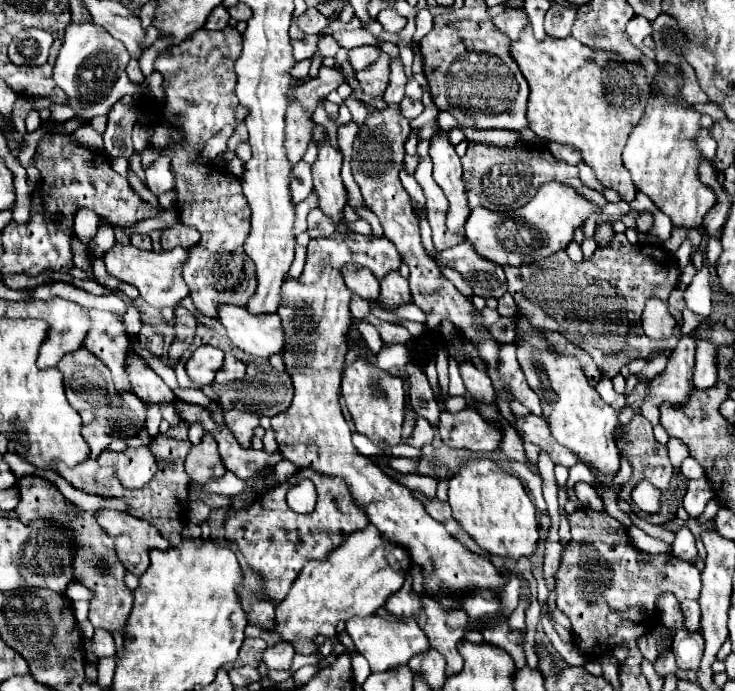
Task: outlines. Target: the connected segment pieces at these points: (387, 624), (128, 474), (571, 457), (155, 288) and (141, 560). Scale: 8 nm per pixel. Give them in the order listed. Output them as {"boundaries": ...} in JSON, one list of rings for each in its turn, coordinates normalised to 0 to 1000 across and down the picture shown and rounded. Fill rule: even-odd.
{"boundaries":[[[[512,890],[498,893],[498,896],[479,893],[471,904],[471,913],[479,922],[487,945],[501,957],[506,974],[520,974],[520,971],[552,962],[563,948],[571,948],[585,939],[582,922],[577,922],[577,913],[571,913],[566,899],[561,899],[561,896],[528,899],[528,896],[520,896]]],[[[171,647],[163,656],[144,650],[136,658],[136,667],[158,676],[163,696],[177,708],[196,705],[212,685],[212,667],[201,647]]],[[[699,601],[702,603],[702,615],[699,621],[705,624],[705,630],[718,638],[718,641],[727,641],[732,647],[737,647],[748,664],[754,670],[762,670],[762,673],[770,673],[770,676],[778,676],[784,673],[784,658],[773,650],[767,650],[748,627],[746,621],[746,612],[737,606],[737,603],[729,603],[729,601],[716,601],[716,603],[707,603],[707,601]]],[[[158,352],[144,369],[141,369],[141,384],[147,389],[150,398],[161,401],[163,407],[185,415],[190,421],[190,430],[196,436],[201,436],[207,444],[215,444],[215,447],[223,447],[223,444],[239,444],[239,438],[250,430],[256,430],[259,418],[248,401],[248,386],[250,386],[250,378],[256,375],[256,363],[253,360],[234,360],[234,363],[193,363],[193,360],[185,360],[180,355],[174,357],[166,357],[163,352]],[[223,410],[226,410],[226,427],[223,427]]],[[[152,737],[131,740],[131,751],[144,771],[158,777],[158,803],[171,826],[182,832],[193,832],[201,823],[201,800],[207,795],[231,795],[231,786],[215,771],[215,766],[196,751]]]]}

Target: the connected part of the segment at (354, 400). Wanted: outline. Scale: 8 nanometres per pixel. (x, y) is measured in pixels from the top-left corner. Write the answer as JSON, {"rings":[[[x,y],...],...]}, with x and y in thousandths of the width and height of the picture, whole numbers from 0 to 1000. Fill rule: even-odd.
{"rings":[[[487,517],[465,543],[465,575],[479,601],[484,624],[498,630],[517,650],[517,658],[522,658],[525,664],[533,664],[533,656],[528,647],[536,647],[547,638],[547,632],[544,632],[544,621],[547,621],[547,609],[550,609],[547,551],[539,546],[531,546],[525,537],[514,534],[506,522]],[[506,551],[514,551],[517,566],[503,563]],[[522,641],[528,641],[528,647]]]}

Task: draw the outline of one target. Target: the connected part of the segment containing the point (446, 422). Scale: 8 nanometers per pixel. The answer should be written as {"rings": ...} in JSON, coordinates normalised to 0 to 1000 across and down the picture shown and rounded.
{"rings":[[[631,589],[623,598],[604,592],[593,618],[610,647],[645,656],[669,656],[683,635],[683,624],[672,612],[656,606],[642,589]]]}

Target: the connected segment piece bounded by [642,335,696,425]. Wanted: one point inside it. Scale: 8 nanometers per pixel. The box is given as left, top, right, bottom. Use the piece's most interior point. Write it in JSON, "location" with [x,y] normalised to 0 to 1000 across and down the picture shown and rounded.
{"location":[917,560]}

